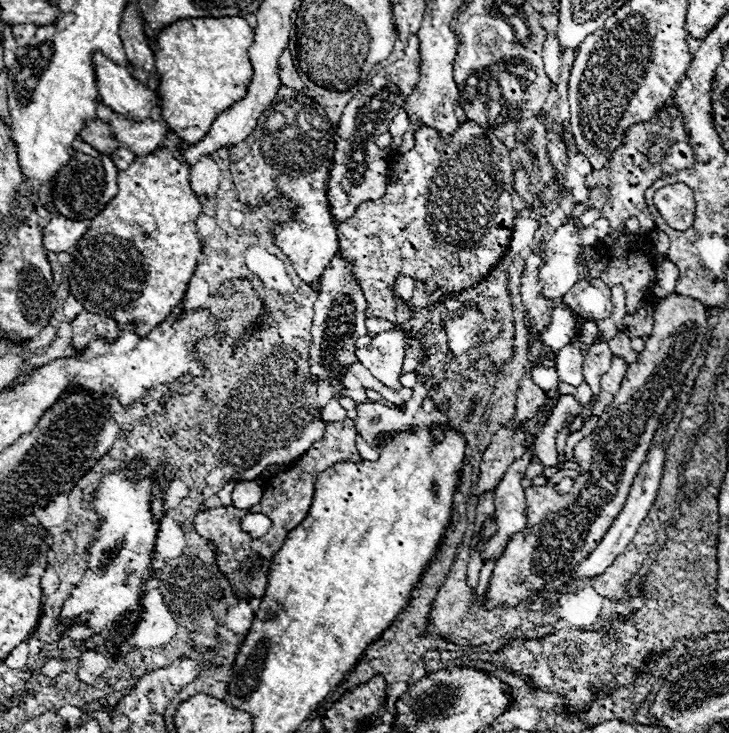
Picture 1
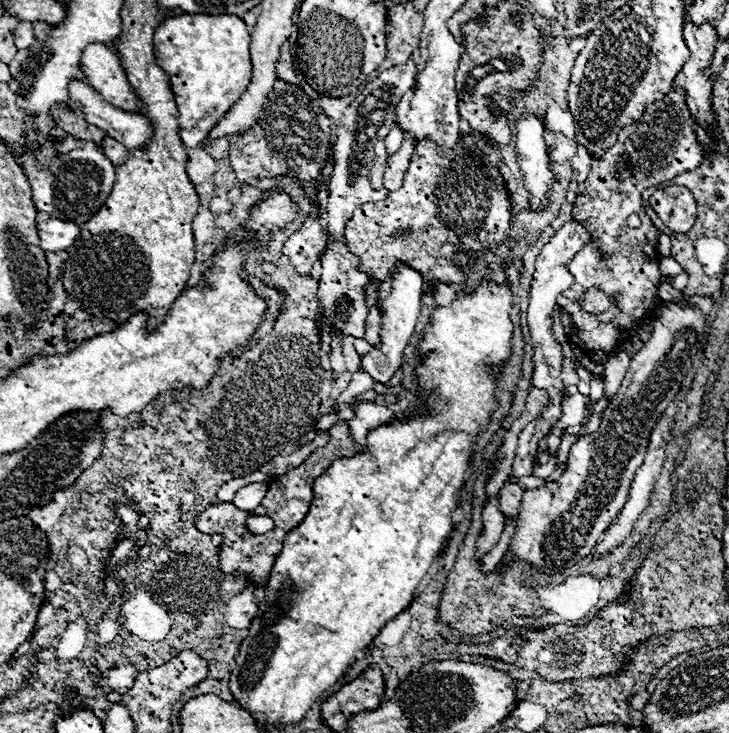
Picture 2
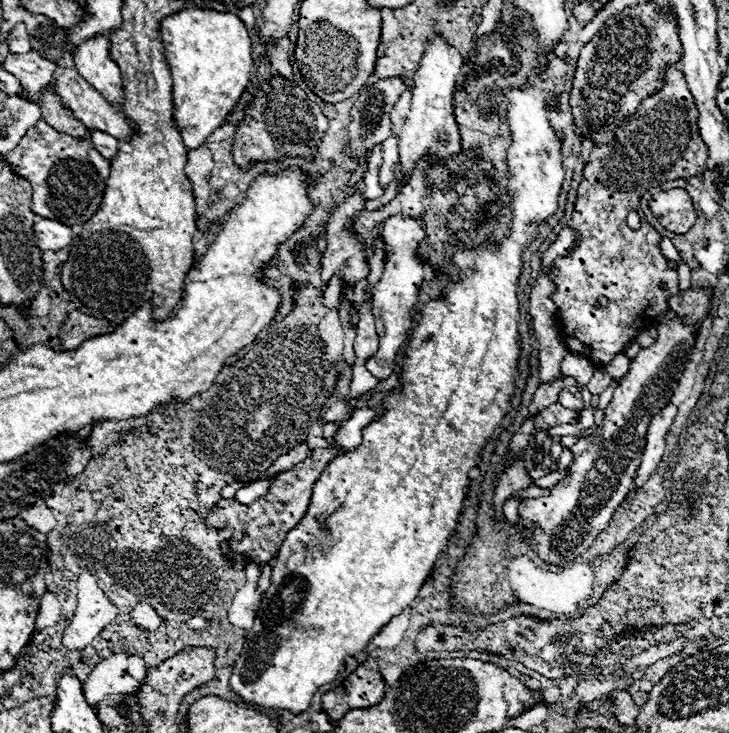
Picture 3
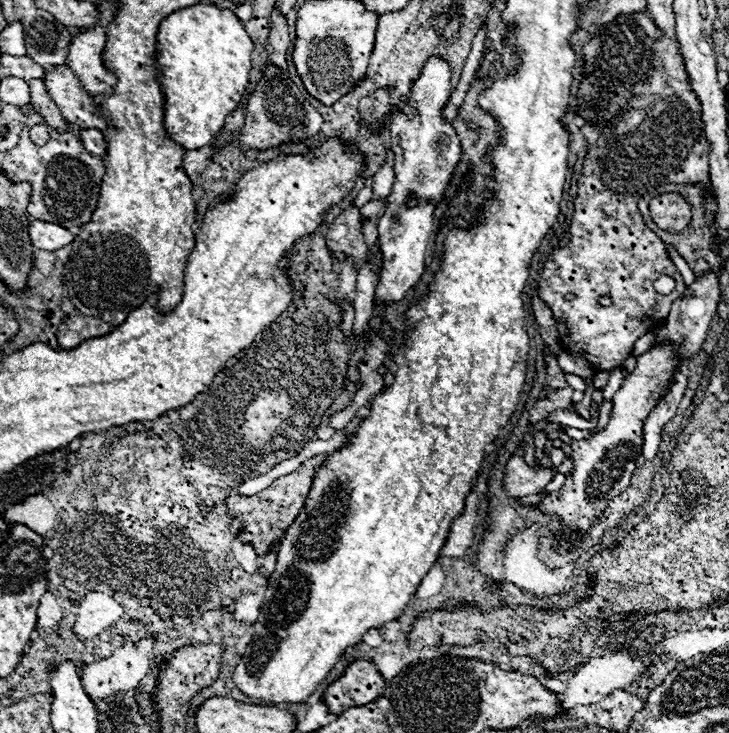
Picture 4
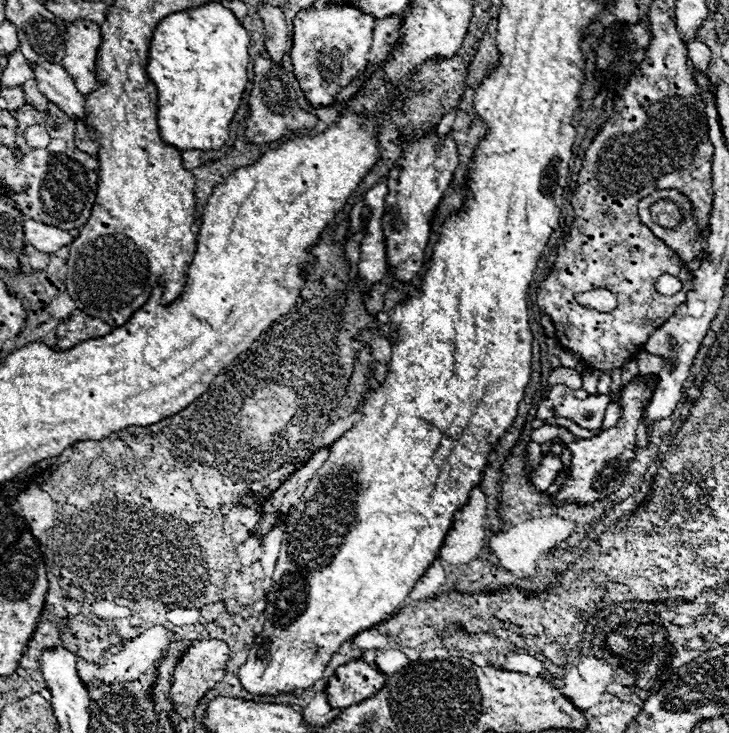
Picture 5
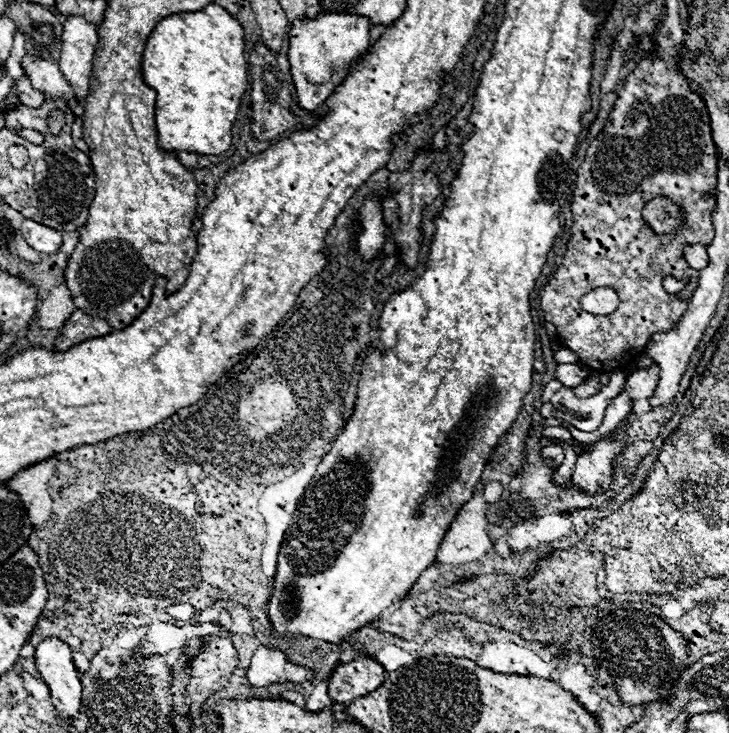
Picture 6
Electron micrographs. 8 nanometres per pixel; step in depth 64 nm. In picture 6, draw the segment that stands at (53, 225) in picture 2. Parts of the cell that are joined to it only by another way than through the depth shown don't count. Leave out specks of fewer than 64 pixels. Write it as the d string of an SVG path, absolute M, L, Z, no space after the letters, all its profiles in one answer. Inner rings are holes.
M24 220L20 232L22 232L22 238L40 254L54 254L62 246L64 232L48 228L48 226L38 224L34 220Z

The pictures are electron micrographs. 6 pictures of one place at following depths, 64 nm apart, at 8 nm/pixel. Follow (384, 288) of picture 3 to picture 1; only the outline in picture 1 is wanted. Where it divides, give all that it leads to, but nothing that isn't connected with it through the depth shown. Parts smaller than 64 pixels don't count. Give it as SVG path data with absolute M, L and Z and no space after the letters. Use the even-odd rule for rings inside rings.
M406 276L406 278L402 278L400 282L396 282L396 294L400 294L404 300L410 298L412 292L414 292L414 280L412 280L412 278ZM396 326L396 332L378 334L366 350L358 348L360 362L370 370L374 378L378 378L384 386L392 390L400 390L400 372L404 362L404 342L410 340L408 332Z

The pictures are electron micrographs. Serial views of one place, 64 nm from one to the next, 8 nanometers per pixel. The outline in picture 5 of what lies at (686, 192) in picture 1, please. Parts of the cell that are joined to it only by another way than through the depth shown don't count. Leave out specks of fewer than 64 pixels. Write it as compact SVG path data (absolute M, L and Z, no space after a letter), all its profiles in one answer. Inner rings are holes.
M658 200L658 202L654 202L650 206L650 214L652 214L652 220L656 224L660 224L662 228L676 228L684 220L678 204L672 202L672 200Z

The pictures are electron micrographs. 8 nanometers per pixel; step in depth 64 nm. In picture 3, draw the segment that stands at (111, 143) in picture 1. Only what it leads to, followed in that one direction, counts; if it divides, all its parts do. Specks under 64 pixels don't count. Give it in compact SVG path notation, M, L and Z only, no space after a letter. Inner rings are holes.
M42 92L42 116L44 120L56 128L58 132L70 134L70 136L82 136L88 140L88 136L94 132L90 128L84 128L84 124L80 124L80 120L76 120L72 116L72 112L68 112L68 108L62 106L60 98L50 94L50 92Z

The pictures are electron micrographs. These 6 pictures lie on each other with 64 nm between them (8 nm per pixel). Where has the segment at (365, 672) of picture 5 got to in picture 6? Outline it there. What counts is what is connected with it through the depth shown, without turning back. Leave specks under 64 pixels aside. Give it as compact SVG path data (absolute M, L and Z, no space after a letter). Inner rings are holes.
M368 658L368 660L350 660L336 666L328 682L328 696L332 702L352 704L360 696L374 692L384 684L386 672L384 668Z

